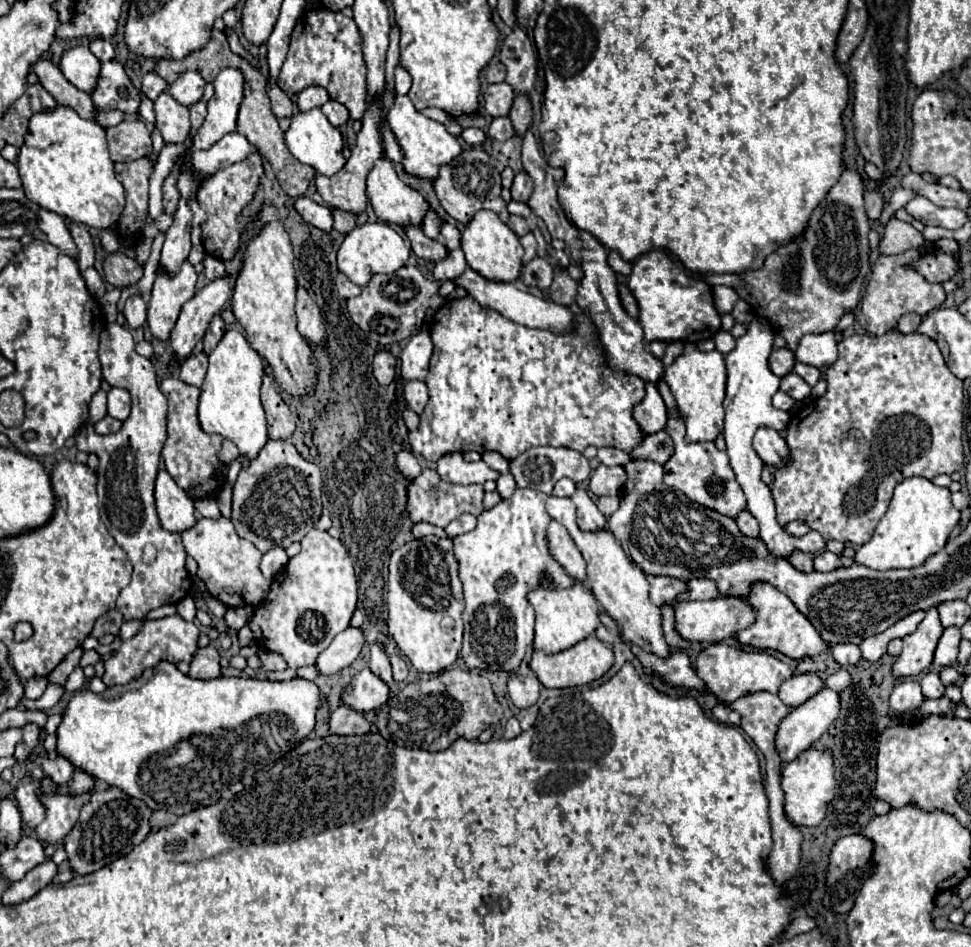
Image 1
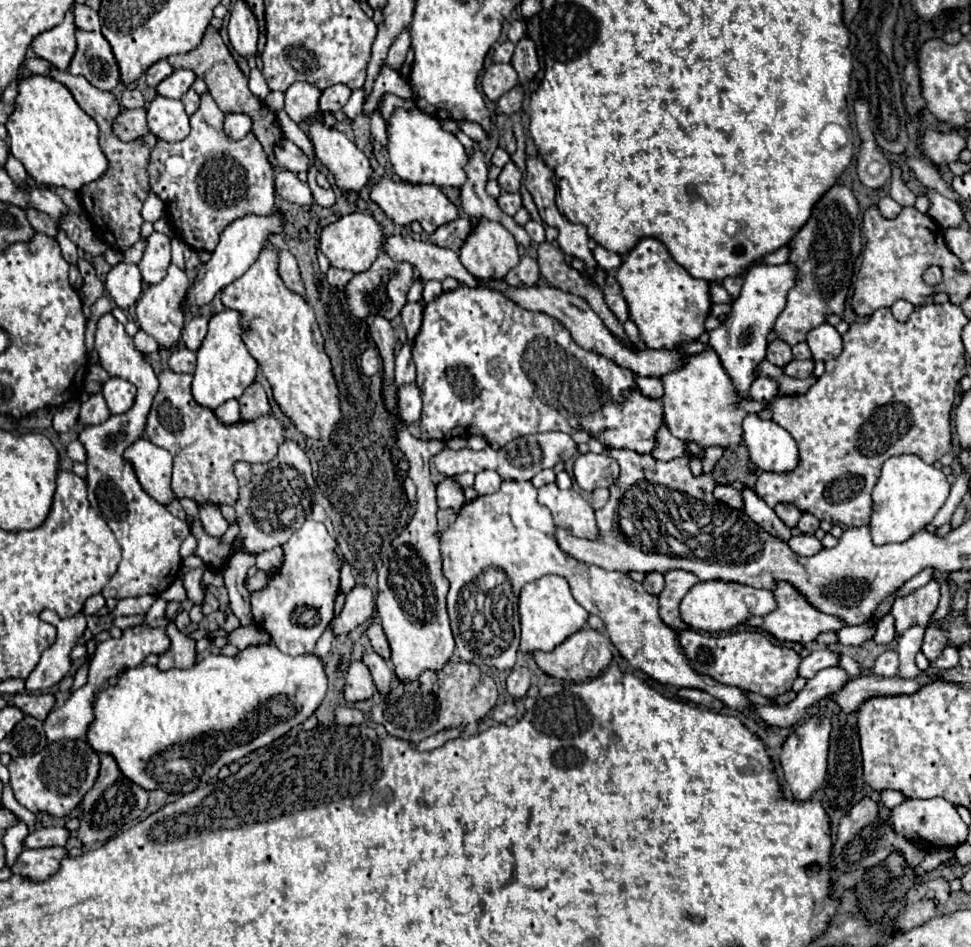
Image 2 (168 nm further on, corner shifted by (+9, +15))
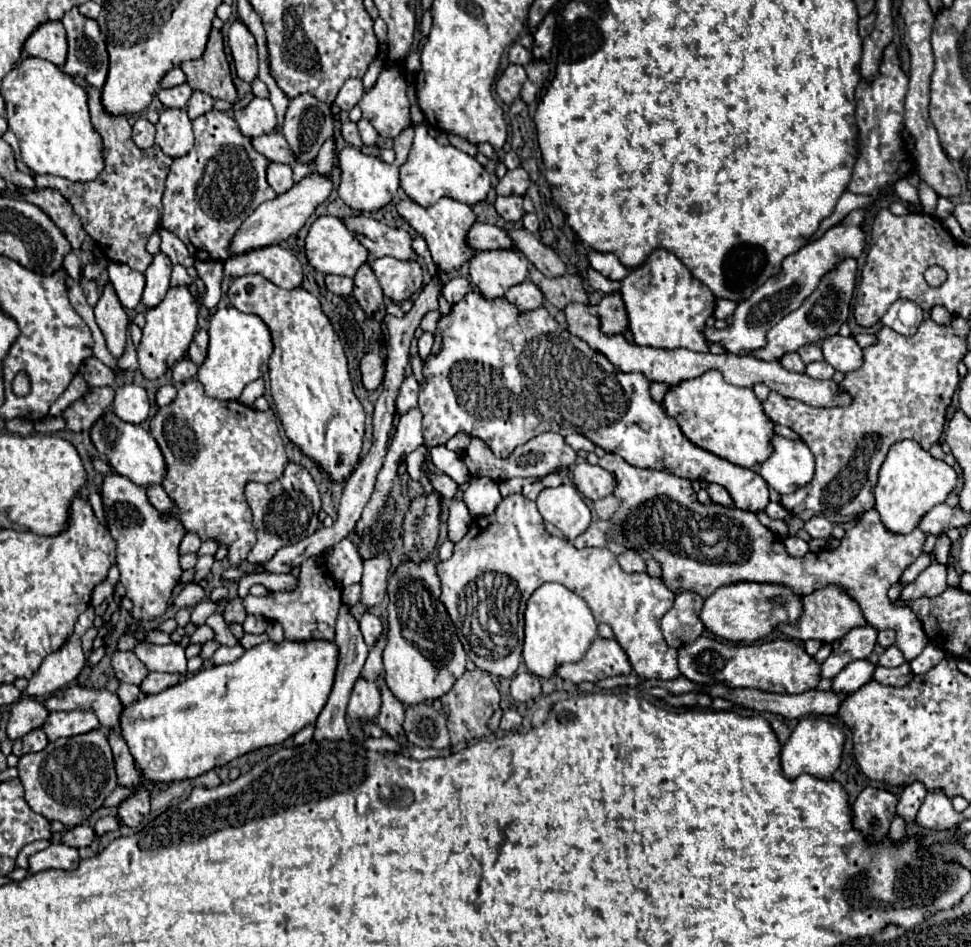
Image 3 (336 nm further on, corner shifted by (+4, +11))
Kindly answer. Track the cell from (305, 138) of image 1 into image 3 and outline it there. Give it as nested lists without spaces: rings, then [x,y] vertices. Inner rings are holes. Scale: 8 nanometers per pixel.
[[[408,126],[402,134],[400,134],[400,150],[398,150],[398,158],[392,164],[382,164],[380,158],[376,156],[366,156],[362,154],[358,148],[344,148],[338,152],[340,158],[340,170],[342,170],[342,182],[338,188],[340,198],[352,208],[352,210],[360,210],[360,212],[378,212],[380,208],[388,206],[392,202],[392,198],[396,196],[396,190],[400,188],[398,182],[398,170],[400,166],[406,162],[408,152],[412,148],[412,140],[414,140],[414,128]]]

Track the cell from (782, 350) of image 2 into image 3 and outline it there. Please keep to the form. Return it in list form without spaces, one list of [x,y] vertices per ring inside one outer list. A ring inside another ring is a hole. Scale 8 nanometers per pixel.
[[[790,352],[790,354],[784,354],[782,358],[780,358],[780,364],[788,370],[788,372],[804,372],[806,370],[806,366],[804,366],[804,362],[800,360],[800,356],[796,354],[796,352]]]

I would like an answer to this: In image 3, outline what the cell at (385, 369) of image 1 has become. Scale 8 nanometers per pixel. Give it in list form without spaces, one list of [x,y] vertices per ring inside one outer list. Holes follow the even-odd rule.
[[[368,352],[362,360],[360,360],[360,372],[362,372],[362,384],[366,390],[376,390],[382,384],[382,376],[384,376],[384,360],[374,354]]]

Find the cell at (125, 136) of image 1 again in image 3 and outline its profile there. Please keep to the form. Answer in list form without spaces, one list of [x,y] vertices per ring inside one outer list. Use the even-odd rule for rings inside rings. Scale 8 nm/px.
[[[140,116],[132,128],[132,140],[138,148],[152,148],[154,146],[154,134],[156,128],[154,124],[150,124],[144,116]]]

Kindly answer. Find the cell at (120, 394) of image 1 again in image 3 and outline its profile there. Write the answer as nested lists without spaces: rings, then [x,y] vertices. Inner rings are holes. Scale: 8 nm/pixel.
[[[124,384],[124,386],[116,388],[116,398],[114,398],[112,410],[124,422],[140,424],[150,414],[150,398],[142,386]]]

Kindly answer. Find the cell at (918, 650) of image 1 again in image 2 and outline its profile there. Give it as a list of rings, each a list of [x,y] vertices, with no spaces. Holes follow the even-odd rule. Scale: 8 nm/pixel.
[[[931,580],[917,592],[895,600],[891,614],[895,618],[897,636],[901,636],[911,626],[927,628],[933,612],[937,610],[937,604],[939,604],[939,584],[935,580]]]

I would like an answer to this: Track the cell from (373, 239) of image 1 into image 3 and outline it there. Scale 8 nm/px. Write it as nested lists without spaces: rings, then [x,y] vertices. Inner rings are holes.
[[[320,216],[312,222],[308,236],[306,236],[306,258],[308,264],[322,272],[322,274],[336,274],[336,276],[354,276],[356,268],[368,260],[368,250],[354,238],[354,234],[344,226],[340,218],[334,216]]]

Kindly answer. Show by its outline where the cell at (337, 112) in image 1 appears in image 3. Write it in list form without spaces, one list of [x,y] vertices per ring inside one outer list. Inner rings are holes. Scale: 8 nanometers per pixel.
[[[350,78],[338,92],[336,96],[336,104],[342,108],[342,110],[352,110],[360,98],[364,94],[364,84],[360,78]]]

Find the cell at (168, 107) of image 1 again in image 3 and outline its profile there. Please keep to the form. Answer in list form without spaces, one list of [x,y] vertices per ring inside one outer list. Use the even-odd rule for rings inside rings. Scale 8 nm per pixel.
[[[166,108],[160,112],[160,120],[156,124],[156,144],[170,158],[186,156],[194,146],[192,122],[186,110]]]

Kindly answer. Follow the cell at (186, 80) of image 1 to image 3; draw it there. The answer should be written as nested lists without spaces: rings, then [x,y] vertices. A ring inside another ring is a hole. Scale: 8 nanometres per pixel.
[[[180,84],[168,90],[158,90],[156,96],[166,108],[186,108],[186,102],[192,96],[192,88],[188,84]]]

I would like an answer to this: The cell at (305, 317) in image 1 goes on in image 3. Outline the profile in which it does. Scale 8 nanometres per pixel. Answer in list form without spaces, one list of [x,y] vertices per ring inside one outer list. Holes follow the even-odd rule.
[[[264,246],[256,250],[248,250],[244,254],[236,254],[226,258],[224,274],[230,278],[246,276],[246,274],[262,274],[270,282],[280,288],[296,288],[302,284],[302,266],[298,258],[280,246]]]

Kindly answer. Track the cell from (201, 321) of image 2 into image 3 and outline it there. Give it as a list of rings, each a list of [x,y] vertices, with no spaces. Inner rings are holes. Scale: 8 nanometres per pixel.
[[[198,330],[194,334],[194,340],[190,344],[190,350],[188,350],[188,356],[190,360],[200,366],[204,360],[206,360],[206,352],[208,352],[208,332],[206,330]]]

